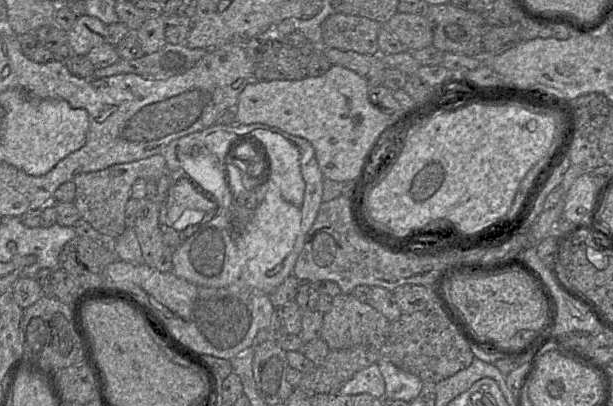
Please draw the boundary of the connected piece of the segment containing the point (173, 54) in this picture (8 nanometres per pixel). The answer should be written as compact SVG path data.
M166 43L160 50L135 60L119 60L111 66L98 68L94 78L118 74L136 74L145 79L166 80L180 75L198 63L210 49L191 49L185 44Z

